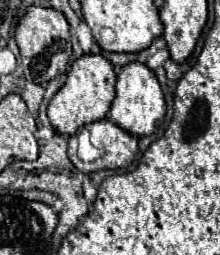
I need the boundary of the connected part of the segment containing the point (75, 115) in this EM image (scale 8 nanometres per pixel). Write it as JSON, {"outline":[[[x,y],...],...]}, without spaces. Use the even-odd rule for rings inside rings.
{"outline":[[[83,55],[79,57],[71,71],[67,73],[65,85],[55,93],[47,107],[49,123],[59,135],[75,135],[81,127],[101,121],[107,117],[111,101],[115,99],[115,71],[113,65],[101,55]]]}

